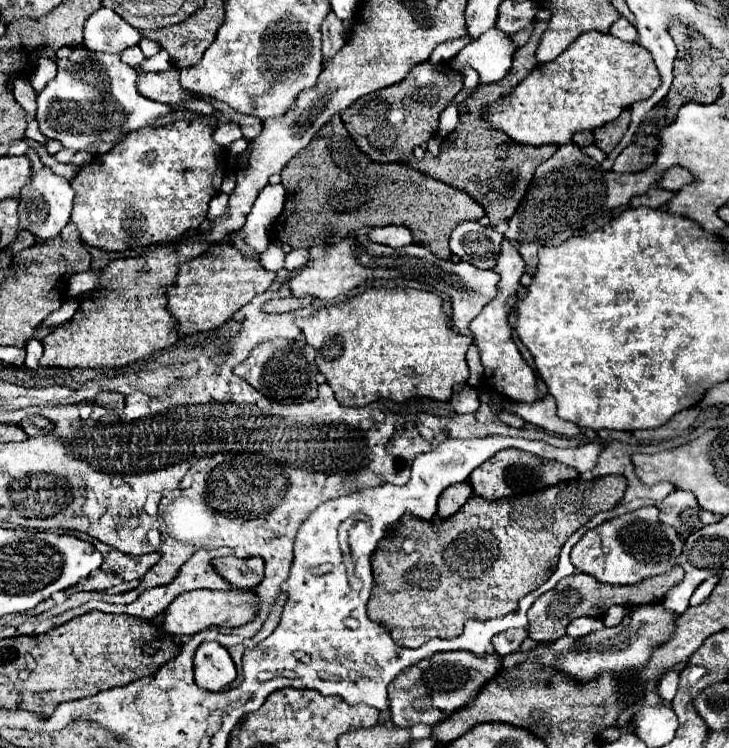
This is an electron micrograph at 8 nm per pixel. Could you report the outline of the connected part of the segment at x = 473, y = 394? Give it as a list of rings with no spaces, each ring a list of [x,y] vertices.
[[[460,383],[454,387],[452,399],[450,399],[452,407],[456,409],[456,413],[470,413],[476,411],[480,407],[480,397],[478,397],[478,389],[470,387],[468,383]]]

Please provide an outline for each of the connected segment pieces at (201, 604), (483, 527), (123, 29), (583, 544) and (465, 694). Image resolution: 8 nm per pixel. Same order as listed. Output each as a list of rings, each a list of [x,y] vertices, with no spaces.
[[[228,589],[228,591],[192,591],[178,595],[172,605],[164,611],[160,629],[164,633],[182,637],[194,635],[208,627],[242,627],[256,619],[260,601],[254,591],[248,589]]]
[[[622,475],[574,479],[500,501],[472,495],[466,505],[448,519],[420,521],[420,517],[416,519],[406,513],[396,523],[392,535],[382,539],[372,555],[374,585],[368,601],[368,617],[384,625],[398,645],[420,647],[434,637],[452,639],[460,635],[468,619],[494,619],[510,613],[524,595],[550,579],[566,539],[586,525],[592,515],[614,509],[624,497],[626,485],[626,477]]]
[[[100,7],[84,25],[84,45],[98,52],[121,54],[126,47],[138,45],[142,33],[132,29],[114,11]]]
[[[642,507],[590,529],[572,547],[570,559],[580,573],[588,573],[600,583],[634,585],[646,577],[670,571],[678,563],[680,553],[682,541],[672,527],[660,523],[658,507]]]
[[[446,651],[436,653],[430,659],[416,663],[412,669],[400,673],[392,685],[388,685],[390,713],[396,727],[412,727],[416,723],[438,725],[444,717],[450,717],[456,709],[462,709],[480,693],[480,687],[492,679],[492,673],[502,669],[502,657],[498,655],[474,655],[470,651]]]

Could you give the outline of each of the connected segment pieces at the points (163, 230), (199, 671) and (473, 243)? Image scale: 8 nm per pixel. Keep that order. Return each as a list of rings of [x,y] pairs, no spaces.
[[[182,119],[164,127],[142,127],[128,133],[108,153],[96,155],[90,165],[82,167],[70,181],[76,193],[72,221],[80,237],[90,247],[104,251],[126,251],[134,247],[150,247],[156,243],[170,243],[200,227],[208,215],[208,203],[216,193],[226,173],[226,149],[214,141],[214,127],[208,119]]]
[[[216,641],[202,643],[194,655],[194,677],[208,691],[224,691],[236,679],[236,665],[228,649]]]
[[[464,221],[450,235],[452,253],[480,269],[496,267],[500,245],[502,235],[494,227],[482,227],[478,221]]]

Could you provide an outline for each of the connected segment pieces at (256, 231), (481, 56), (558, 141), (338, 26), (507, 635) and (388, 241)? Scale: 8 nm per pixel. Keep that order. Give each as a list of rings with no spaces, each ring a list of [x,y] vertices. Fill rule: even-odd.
[[[266,185],[260,191],[244,227],[232,233],[228,241],[232,241],[246,255],[252,255],[252,253],[260,255],[270,243],[268,229],[272,227],[276,217],[282,213],[284,193],[286,191],[282,185]]]
[[[493,27],[468,43],[452,59],[452,67],[462,71],[464,65],[470,65],[478,71],[479,84],[488,85],[500,81],[508,73],[514,53],[516,47],[510,37]]]
[[[590,31],[580,35],[552,63],[532,69],[508,97],[486,105],[482,117],[492,129],[506,133],[516,143],[564,145],[574,133],[602,127],[636,101],[646,101],[658,85],[660,73],[642,45]]]
[[[328,13],[328,17],[322,23],[322,53],[324,53],[324,61],[334,57],[344,43],[346,43],[346,29],[344,29],[342,21],[334,13]]]
[[[508,629],[508,631],[500,633],[500,635],[496,635],[492,639],[492,645],[494,645],[494,651],[504,657],[504,655],[510,655],[510,653],[518,651],[526,637],[528,637],[526,629]]]
[[[388,225],[388,227],[374,227],[368,233],[368,239],[374,243],[382,243],[388,247],[404,247],[412,243],[410,231],[406,227],[396,227],[396,225]]]

